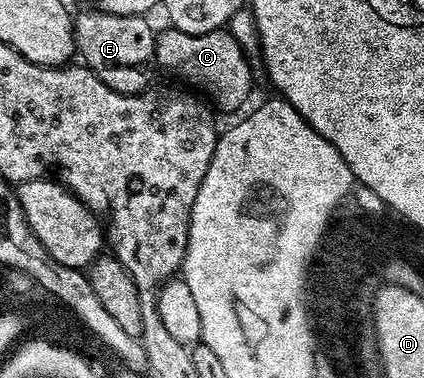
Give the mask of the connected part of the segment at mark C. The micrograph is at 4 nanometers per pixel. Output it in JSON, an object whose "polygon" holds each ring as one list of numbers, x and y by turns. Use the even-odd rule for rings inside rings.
{"polygon":[[171,27,155,36,155,64,186,81,187,86,210,94,209,100,217,107,232,113,238,110,252,93,252,69,248,55,238,40,225,28,202,35,190,35]]}

